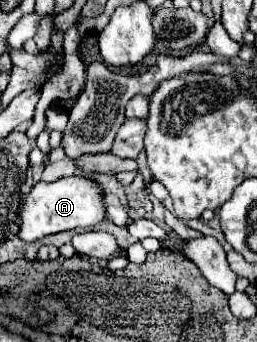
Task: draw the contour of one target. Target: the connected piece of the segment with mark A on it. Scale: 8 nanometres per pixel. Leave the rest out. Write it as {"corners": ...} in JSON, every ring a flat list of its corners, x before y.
{"corners":[[62,177,54,183,38,181,22,199,22,209,18,217,18,237,24,243,38,241,52,233,62,233,70,229,86,229,94,227,106,217,106,207,102,203,102,191,98,183,86,177]]}

